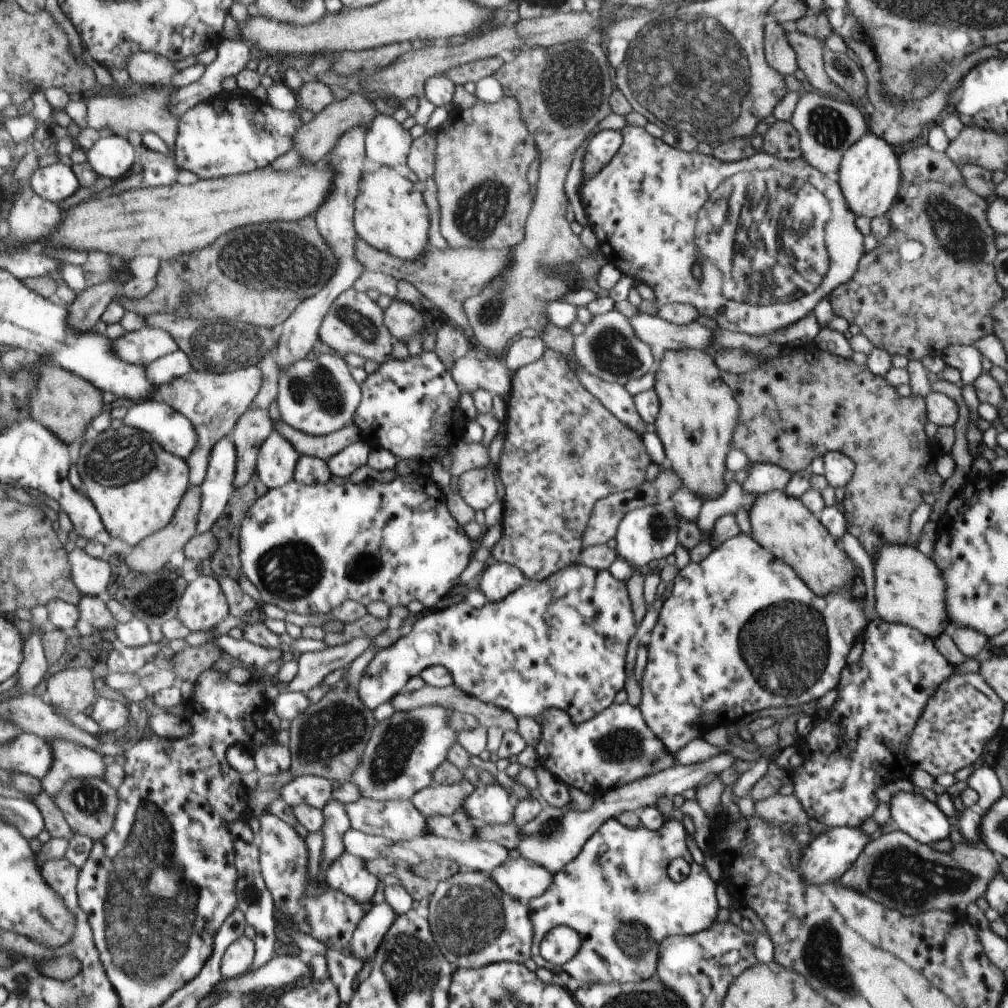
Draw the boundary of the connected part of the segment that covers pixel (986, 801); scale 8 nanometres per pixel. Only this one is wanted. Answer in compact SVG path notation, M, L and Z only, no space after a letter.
M986 764L981 768L974 768L969 772L966 778L967 787L972 788L978 794L977 806L979 813L985 814L989 808L993 808L993 802L1001 798L1001 781L994 769L989 768Z

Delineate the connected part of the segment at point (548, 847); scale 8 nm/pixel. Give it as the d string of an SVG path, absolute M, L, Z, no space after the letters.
M719 754L719 756L707 758L699 764L691 764L691 766L671 765L655 774L651 773L643 779L634 780L629 784L612 788L606 794L596 796L591 808L585 812L575 812L575 810L565 812L565 810L546 804L536 819L519 826L519 830L523 834L523 838L521 838L523 842L519 842L517 848L514 849L521 854L523 859L541 864L541 868L545 868L549 874L554 875L576 858L584 843L599 830L605 820L616 818L621 812L638 814L645 806L653 807L655 800L661 796L671 799L689 788L695 789L711 777L719 775L722 770L730 768L731 761L732 758L729 754Z

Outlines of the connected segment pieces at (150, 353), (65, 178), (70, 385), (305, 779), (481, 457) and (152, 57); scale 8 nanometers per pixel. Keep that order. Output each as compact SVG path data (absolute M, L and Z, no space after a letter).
M147 325L138 331L125 334L113 340L117 356L129 364L147 366L158 358L177 352L179 346L166 330Z
M62 163L40 167L29 182L37 194L55 203L71 199L82 187L73 168Z
M39 364L39 376L41 380L37 380L37 388L31 394L30 411L31 417L37 422L45 425L53 434L56 434L65 444L70 444L77 438L85 438L91 433L90 424L93 419L99 416L103 411L103 392L99 390L92 381L85 380L85 377L79 376L77 373L69 372L68 369L53 364Z
M317 775L298 776L281 788L280 796L292 808L305 803L323 810L333 798L333 782Z
M463 440L455 445L449 452L451 456L451 466L449 466L450 476L459 476L463 472L483 468L489 462L487 447L481 443L465 443Z
M147 50L125 56L125 68L131 80L139 84L155 86L155 84L169 83L171 77L181 71L176 70L173 64L173 60Z

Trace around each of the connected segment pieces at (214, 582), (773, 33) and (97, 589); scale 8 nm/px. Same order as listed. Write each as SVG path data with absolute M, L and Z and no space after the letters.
M199 575L189 583L178 619L191 631L211 630L221 624L230 614L228 597L215 576Z
M773 20L765 23L763 28L763 46L765 46L766 63L773 69L782 74L793 74L796 65L796 58L781 25Z
M75 548L70 552L73 578L85 596L99 596L109 588L111 564L106 559L89 556L86 549Z

